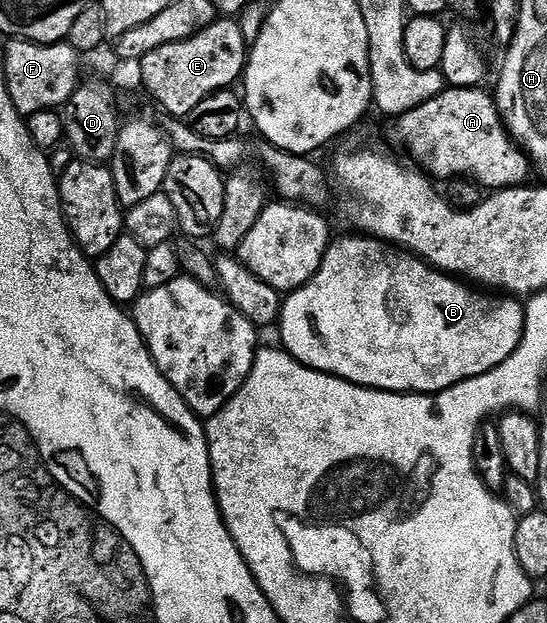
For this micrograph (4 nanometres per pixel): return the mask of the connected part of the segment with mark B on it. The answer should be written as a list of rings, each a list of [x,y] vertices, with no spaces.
[[[351,233],[348,239],[332,242],[328,247],[319,272],[303,287],[290,292],[282,300],[282,314],[277,322],[277,332],[283,338],[282,346],[287,354],[292,355],[299,363],[312,367],[315,371],[323,371],[327,375],[335,375],[355,383],[359,387],[371,387],[375,391],[397,391],[400,393],[434,393],[444,391],[466,379],[484,375],[489,369],[501,365],[505,361],[503,355],[503,297],[491,293],[480,293],[472,289],[466,282],[452,277],[442,271],[436,271],[429,263],[381,239],[364,237],[359,233]]]

